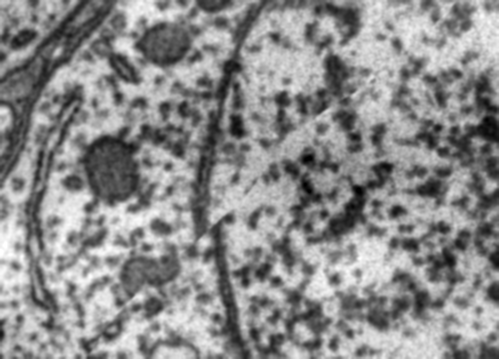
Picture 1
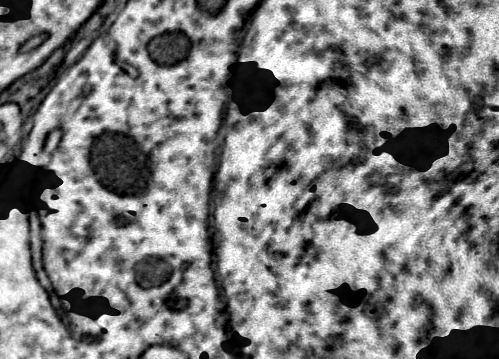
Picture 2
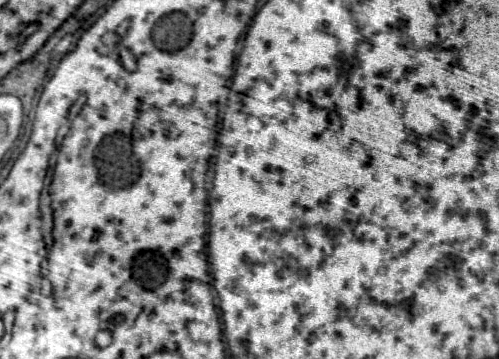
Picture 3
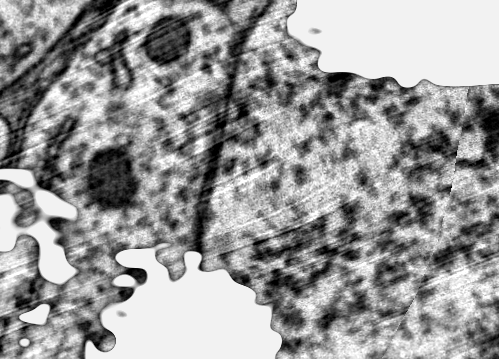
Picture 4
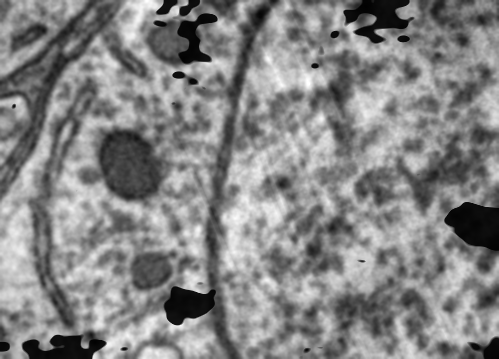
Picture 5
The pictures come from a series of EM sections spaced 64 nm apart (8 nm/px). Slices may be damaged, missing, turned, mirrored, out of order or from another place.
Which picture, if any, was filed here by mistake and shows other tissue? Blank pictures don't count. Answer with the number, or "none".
none

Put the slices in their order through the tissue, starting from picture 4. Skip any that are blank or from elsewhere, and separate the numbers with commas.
4, 3, 1, 5, 2

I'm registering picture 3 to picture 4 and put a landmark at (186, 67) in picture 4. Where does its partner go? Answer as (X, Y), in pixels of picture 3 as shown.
(189, 58)

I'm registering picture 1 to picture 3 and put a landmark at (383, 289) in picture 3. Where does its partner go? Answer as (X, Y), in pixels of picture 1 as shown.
(391, 281)

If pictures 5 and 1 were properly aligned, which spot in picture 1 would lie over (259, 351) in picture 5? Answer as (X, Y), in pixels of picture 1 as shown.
(270, 347)

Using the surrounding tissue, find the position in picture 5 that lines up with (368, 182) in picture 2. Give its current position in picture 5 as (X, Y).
(362, 190)

